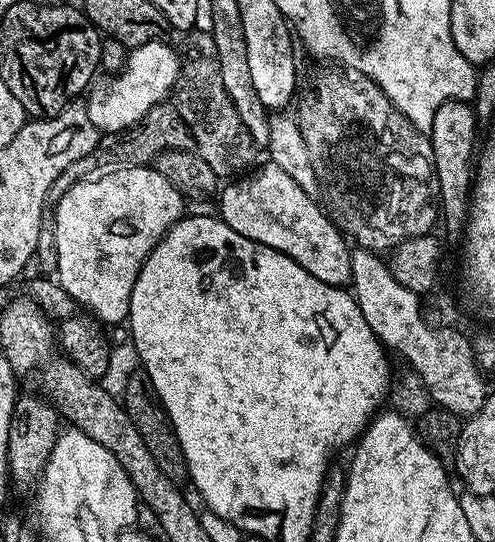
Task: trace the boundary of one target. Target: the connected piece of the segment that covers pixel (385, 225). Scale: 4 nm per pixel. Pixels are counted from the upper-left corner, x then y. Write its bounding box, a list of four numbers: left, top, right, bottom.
[297,72,440,251]

